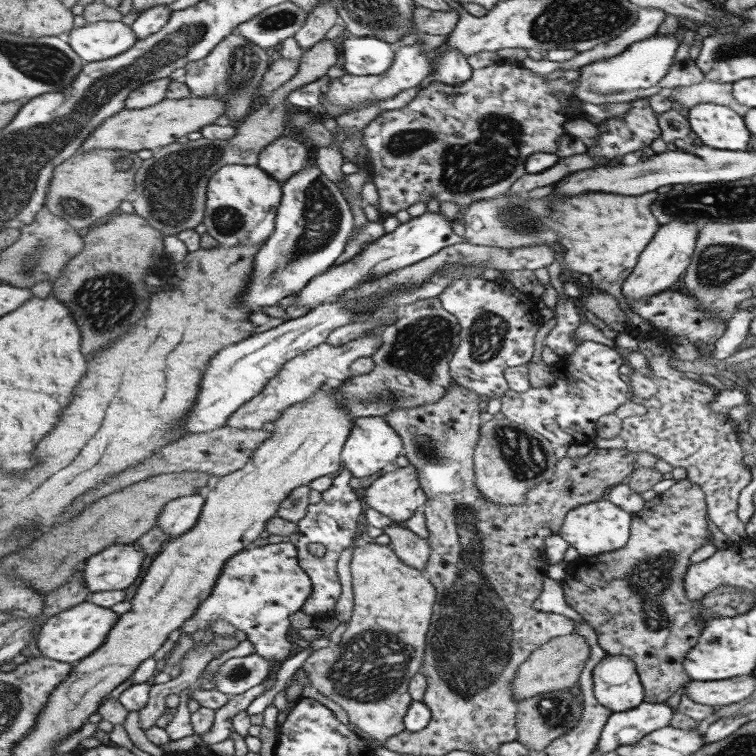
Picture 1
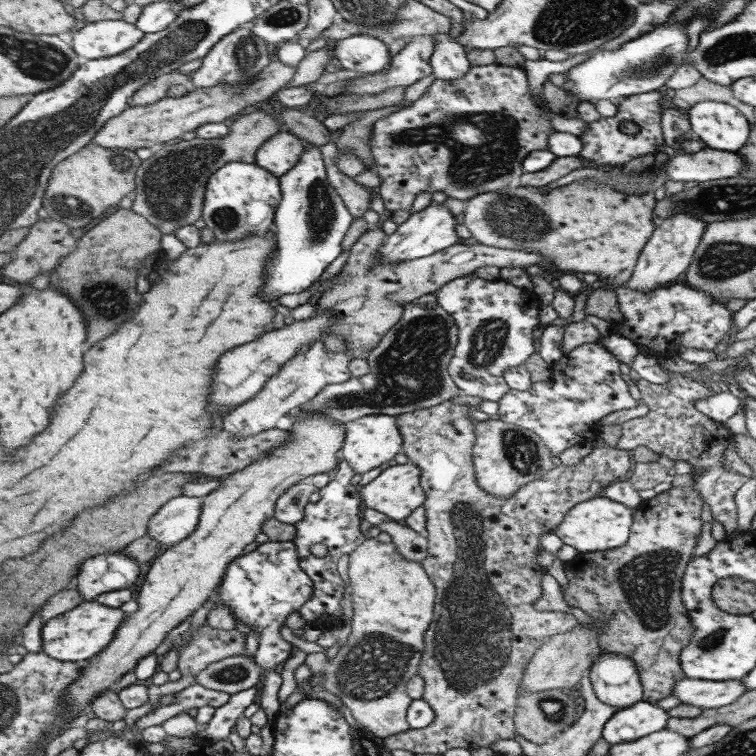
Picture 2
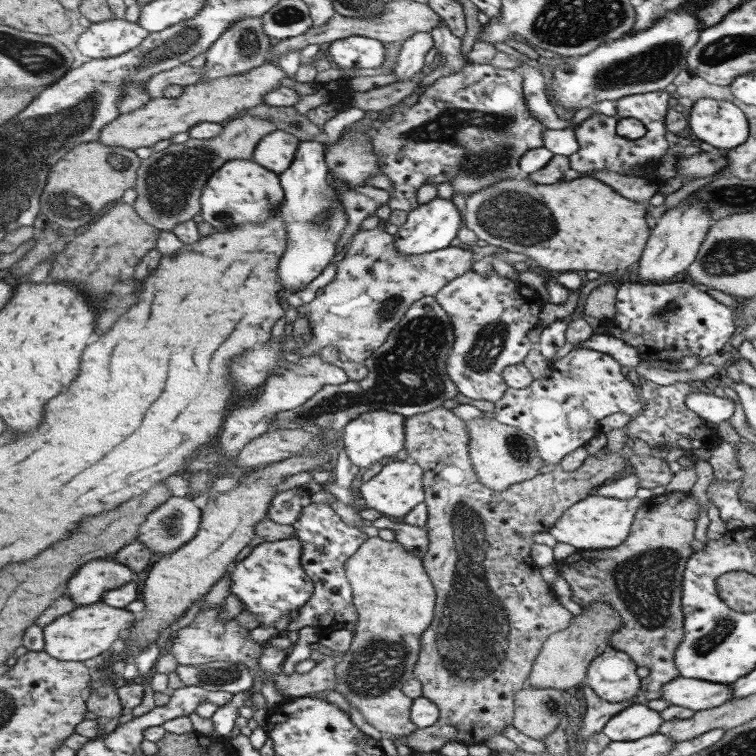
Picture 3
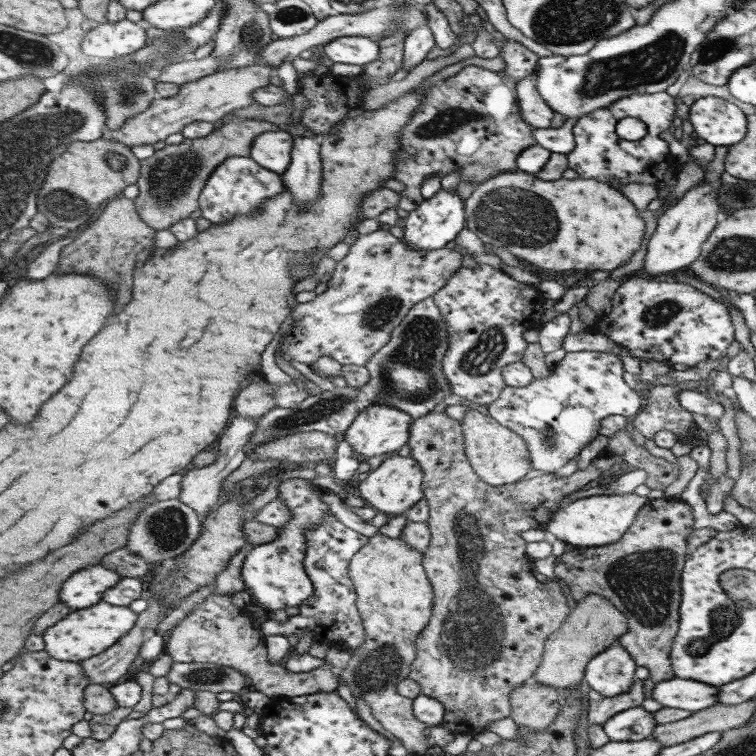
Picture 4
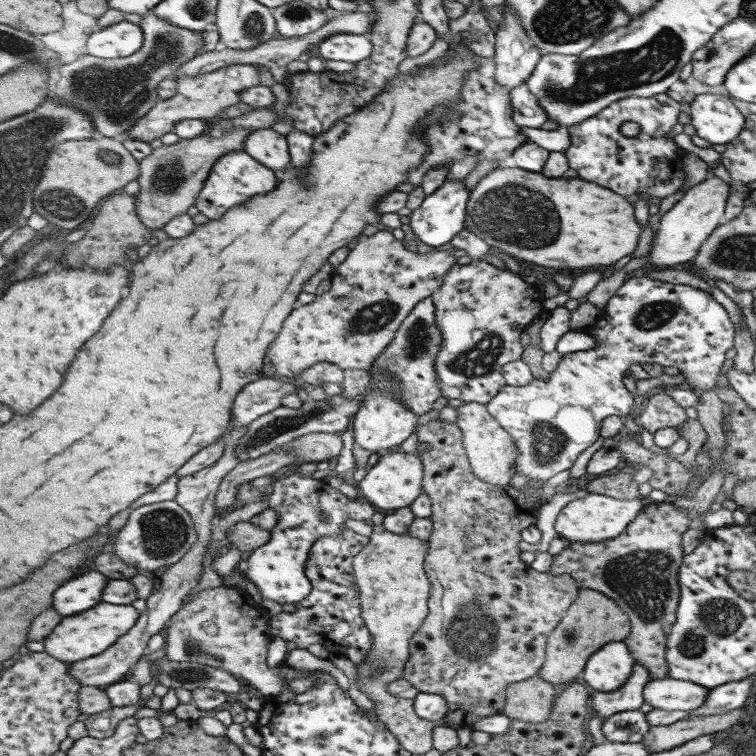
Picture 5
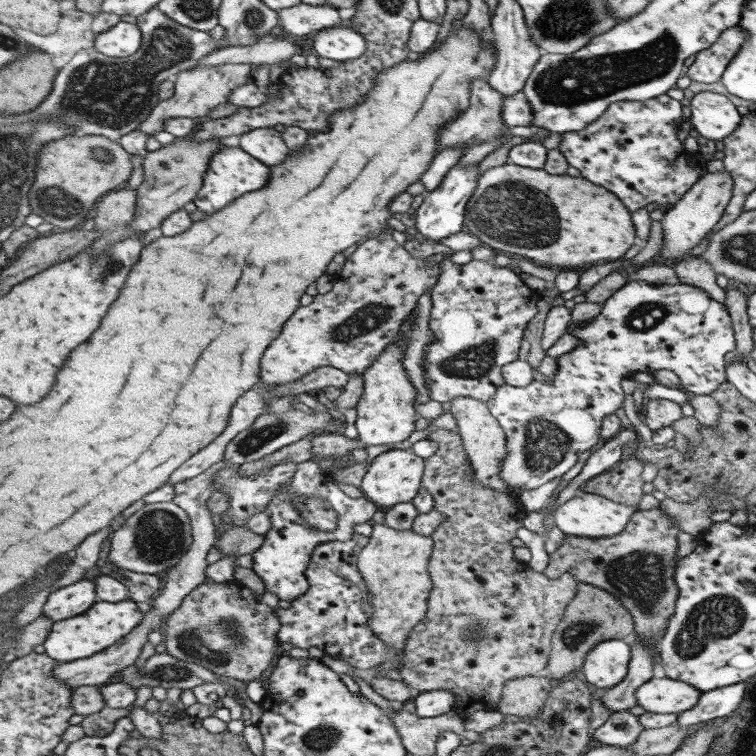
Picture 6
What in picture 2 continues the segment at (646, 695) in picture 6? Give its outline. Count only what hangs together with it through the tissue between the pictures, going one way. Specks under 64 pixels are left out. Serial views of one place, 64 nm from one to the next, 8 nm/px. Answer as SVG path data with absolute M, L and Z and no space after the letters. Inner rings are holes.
M685 677L675 682L671 694L681 703L709 709L729 704L745 691L741 679L715 681Z

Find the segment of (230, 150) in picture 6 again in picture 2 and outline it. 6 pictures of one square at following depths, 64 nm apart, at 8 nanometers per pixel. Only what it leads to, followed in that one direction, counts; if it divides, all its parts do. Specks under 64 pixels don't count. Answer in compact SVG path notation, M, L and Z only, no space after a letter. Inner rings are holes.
M230 162L211 176L206 188L202 219L223 242L263 236L275 226L278 206L283 200L281 179L258 163Z

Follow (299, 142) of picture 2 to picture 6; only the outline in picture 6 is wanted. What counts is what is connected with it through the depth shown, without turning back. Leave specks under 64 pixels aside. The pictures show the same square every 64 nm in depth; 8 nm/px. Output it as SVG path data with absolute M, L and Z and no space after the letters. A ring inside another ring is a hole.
M260 128L240 135L239 146L267 166L279 166L290 156L289 145L282 132L275 128Z

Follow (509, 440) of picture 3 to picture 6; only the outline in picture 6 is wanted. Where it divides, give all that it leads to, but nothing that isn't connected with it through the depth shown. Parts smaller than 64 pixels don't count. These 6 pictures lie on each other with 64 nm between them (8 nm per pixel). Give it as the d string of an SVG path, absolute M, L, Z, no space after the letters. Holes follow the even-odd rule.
M460 397L454 399L451 403L450 412L456 419L464 447L468 452L468 457L470 458L478 479L483 482L485 486L499 489L499 492L511 495L513 493L511 486L507 484L507 481L503 479L501 474L503 462L505 462L505 458L509 456L509 447L507 447L506 431L503 430L498 418L495 418L487 403L480 402L473 398Z

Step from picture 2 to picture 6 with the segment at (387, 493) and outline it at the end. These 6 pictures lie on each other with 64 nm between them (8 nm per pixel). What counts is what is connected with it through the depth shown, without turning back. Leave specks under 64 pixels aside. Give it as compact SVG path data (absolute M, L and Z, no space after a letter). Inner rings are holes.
M382 449L374 453L370 466L362 479L360 489L363 496L379 507L393 508L403 502L412 502L422 488L422 478L426 472L426 459L416 456L411 449Z

